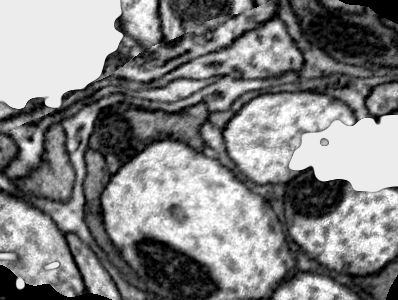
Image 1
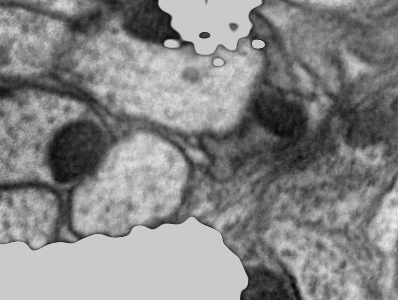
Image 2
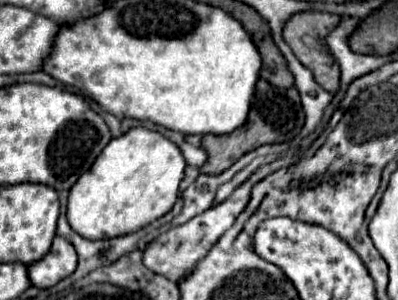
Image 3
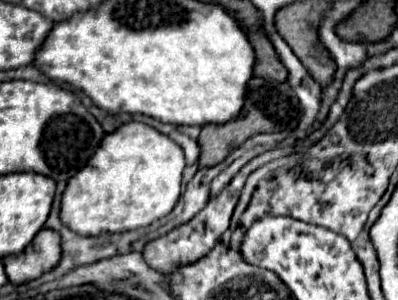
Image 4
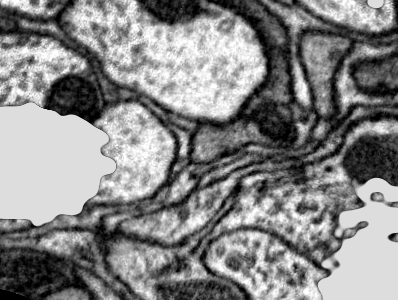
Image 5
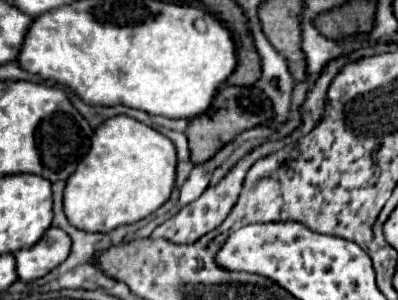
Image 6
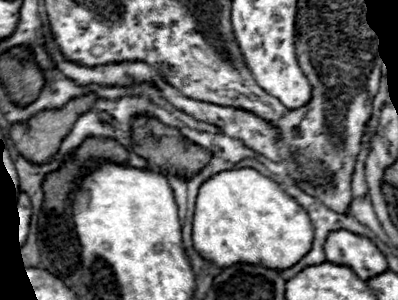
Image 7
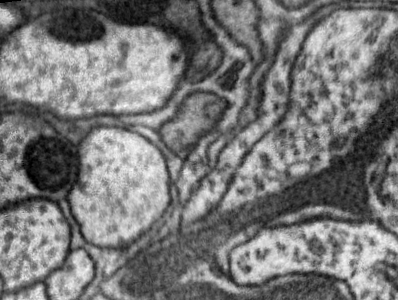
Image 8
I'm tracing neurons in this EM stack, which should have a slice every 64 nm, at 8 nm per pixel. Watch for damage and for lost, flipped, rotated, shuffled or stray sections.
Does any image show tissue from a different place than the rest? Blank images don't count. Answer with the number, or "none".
none

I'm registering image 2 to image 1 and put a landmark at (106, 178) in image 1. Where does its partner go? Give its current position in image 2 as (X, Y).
(270, 76)

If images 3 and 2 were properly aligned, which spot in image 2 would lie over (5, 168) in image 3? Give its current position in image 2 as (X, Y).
(4, 168)

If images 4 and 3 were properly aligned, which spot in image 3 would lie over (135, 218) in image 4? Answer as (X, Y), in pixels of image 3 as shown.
(130, 217)

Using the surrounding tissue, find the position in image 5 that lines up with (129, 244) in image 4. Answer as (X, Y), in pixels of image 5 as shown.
(107, 221)

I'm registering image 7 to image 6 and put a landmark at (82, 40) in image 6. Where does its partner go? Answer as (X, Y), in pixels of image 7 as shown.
(140, 299)

